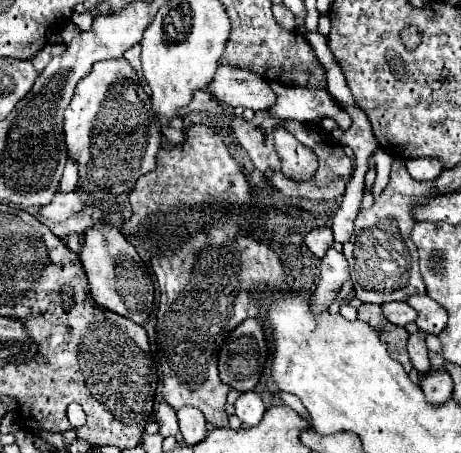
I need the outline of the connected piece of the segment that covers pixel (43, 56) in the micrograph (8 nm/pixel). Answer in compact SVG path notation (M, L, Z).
M46 44L34 58L32 58L32 64L34 64L34 68L38 70L38 72L42 72L44 68L46 68L46 64L54 58L54 56L58 56L58 54L62 54L66 50L66 46L64 44L58 44L58 46L52 46L52 44Z

